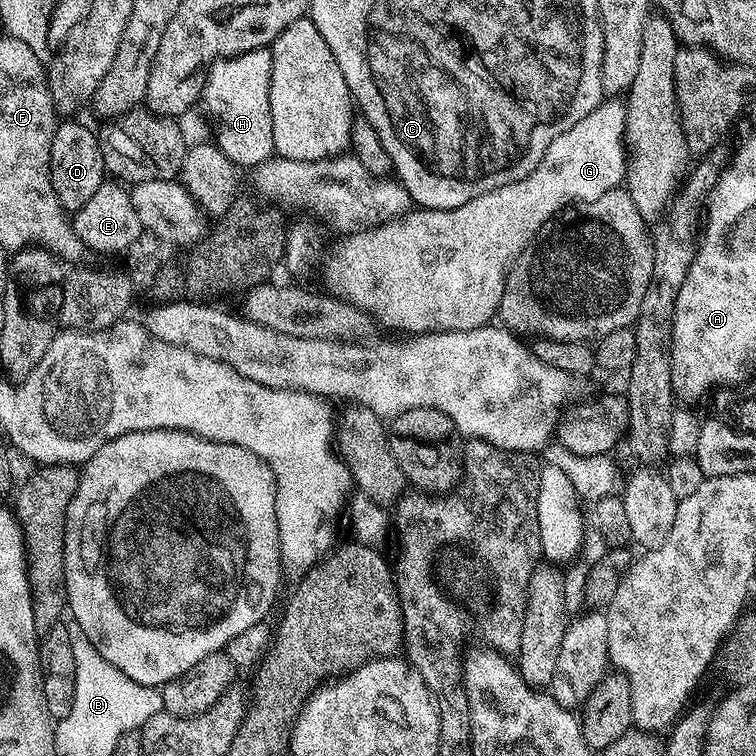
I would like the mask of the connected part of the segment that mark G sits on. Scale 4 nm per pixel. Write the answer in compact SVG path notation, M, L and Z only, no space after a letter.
M605 98L601 100L598 107L590 110L590 114L586 114L586 118L582 118L582 122L574 122L574 126L570 126L570 130L566 130L566 134L558 134L558 138L554 138L554 142L550 142L550 146L546 146L546 154L542 154L538 166L534 170L530 170L530 174L526 174L526 178L522 178L518 182L510 182L506 186L498 186L494 190L490 190L486 194L482 194L457 208L451 208L450 210L420 208L419 210L411 211L408 216L390 224L380 225L376 229L366 232L353 232L345 235L341 239L344 241L336 248L336 273L332 276L332 284L338 290L336 292L358 310L364 311L377 325L379 325L378 323L385 324L386 327L397 328L400 332L412 332L411 334L465 332L466 330L474 330L475 328L491 325L494 317L500 311L500 299L504 289L504 279L508 276L508 269L511 268L520 251L542 230L542 226L547 220L556 219L569 206L579 206L594 202L594 198L602 198L602 194L621 187L625 183L629 162L629 157L626 155L627 131L628 109L625 101L620 98Z

